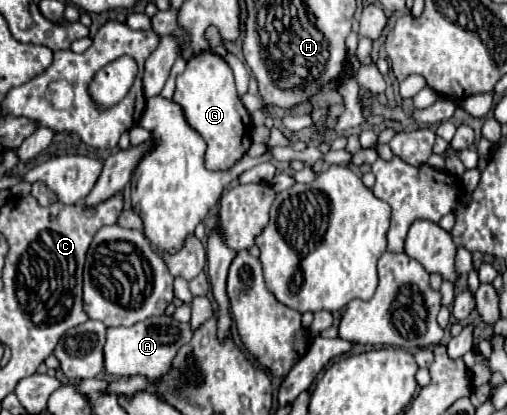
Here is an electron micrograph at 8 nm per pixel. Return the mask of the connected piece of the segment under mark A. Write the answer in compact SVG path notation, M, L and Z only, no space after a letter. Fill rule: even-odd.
M160 315L140 321L132 327L108 327L106 329L106 343L104 343L104 369L116 377L130 377L130 375L144 375L150 379L162 377L168 373L170 363L178 349L188 343L192 337L190 323L174 321L172 317Z

